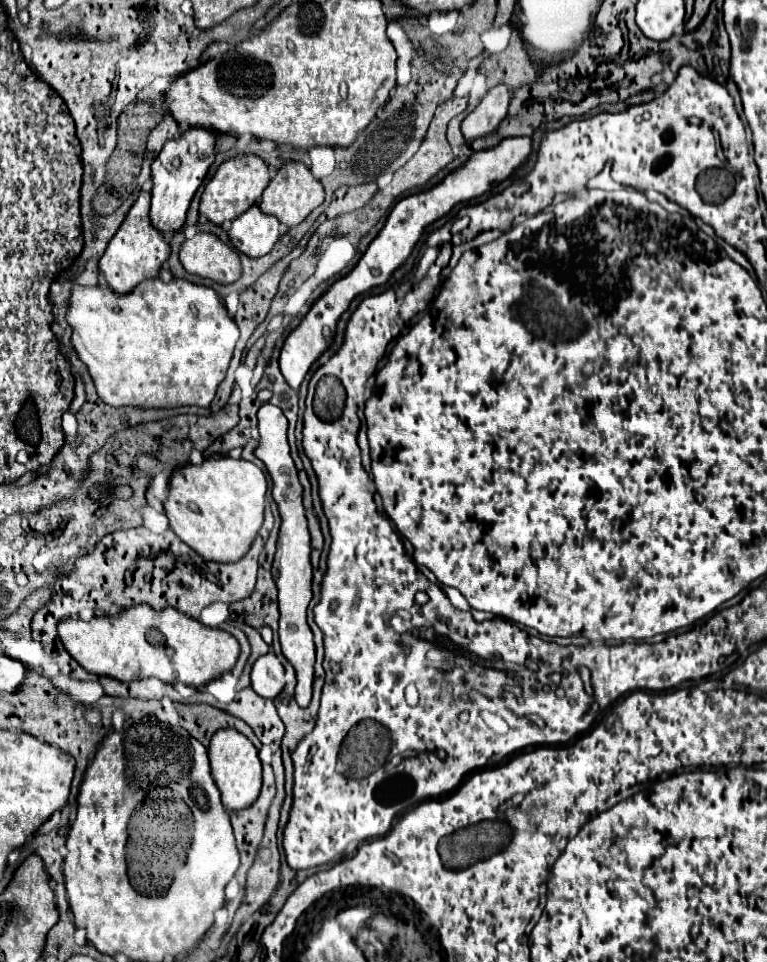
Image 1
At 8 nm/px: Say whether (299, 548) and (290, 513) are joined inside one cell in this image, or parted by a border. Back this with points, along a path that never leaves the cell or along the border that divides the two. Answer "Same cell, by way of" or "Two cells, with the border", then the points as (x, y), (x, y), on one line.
Same cell, by way of (291, 530)

